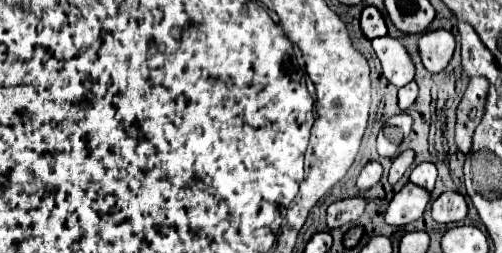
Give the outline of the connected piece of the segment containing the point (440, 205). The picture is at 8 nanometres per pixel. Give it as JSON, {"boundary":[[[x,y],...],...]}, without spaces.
{"boundary":[[[443,192],[435,202],[433,202],[433,220],[451,224],[459,222],[467,216],[467,202],[459,192]]]}

